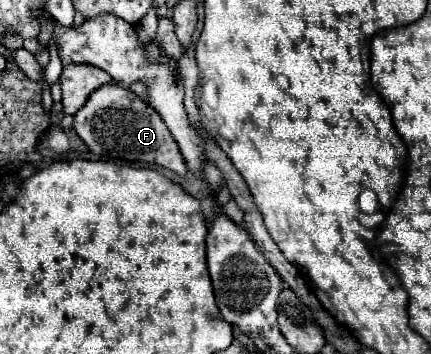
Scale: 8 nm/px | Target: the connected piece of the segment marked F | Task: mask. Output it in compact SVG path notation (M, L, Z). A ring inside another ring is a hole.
M110 82L106 86L96 88L84 108L74 114L72 128L96 156L158 164L180 176L188 172L182 152L174 136L168 132L168 126L164 124L162 116L130 88L124 88L118 82Z

